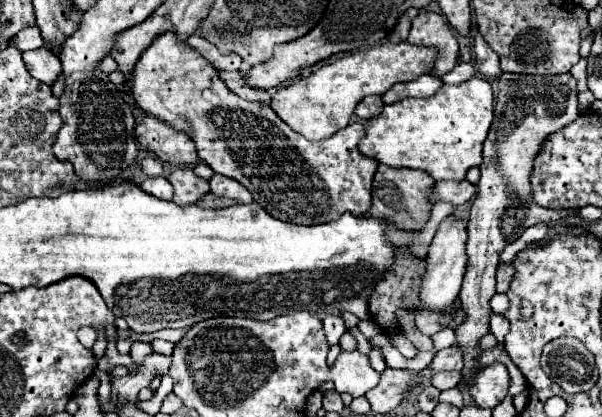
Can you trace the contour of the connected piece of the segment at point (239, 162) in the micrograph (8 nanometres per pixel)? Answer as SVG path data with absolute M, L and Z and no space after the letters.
M175 31L157 35L153 43L141 53L131 73L131 93L145 113L167 121L179 131L185 131L195 141L197 155L203 163L207 163L215 173L233 177L245 185L251 191L255 203L259 203L277 219L299 225L315 225L339 219L345 211L367 213L371 207L371 181L379 161L365 157L359 151L359 141L365 137L361 123L351 123L329 139L309 141L301 133L287 127L271 107L239 99L233 91L229 91L215 73L215 67L209 65L209 61L201 57L199 51L189 47L187 41L181 41Z

